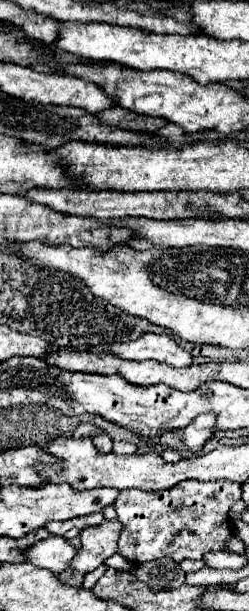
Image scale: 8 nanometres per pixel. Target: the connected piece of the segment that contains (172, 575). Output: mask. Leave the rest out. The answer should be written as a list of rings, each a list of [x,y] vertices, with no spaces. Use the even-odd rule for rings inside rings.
[[[158,559],[142,563],[134,569],[134,577],[152,587],[152,591],[166,591],[184,585],[186,573],[172,559]]]

